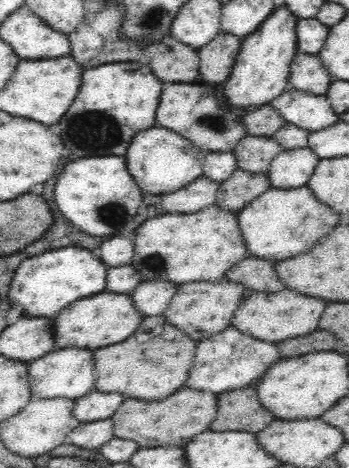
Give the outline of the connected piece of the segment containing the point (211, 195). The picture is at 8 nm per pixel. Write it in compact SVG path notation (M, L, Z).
M205 176L169 194L161 195L165 213L195 214L214 204L220 183Z

